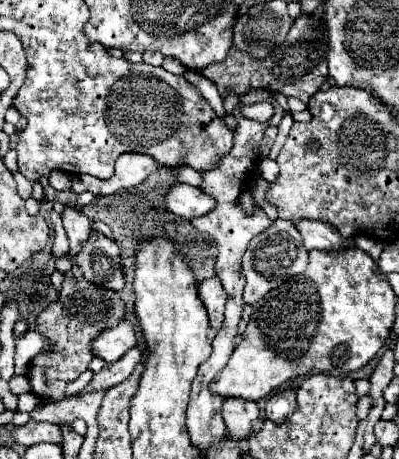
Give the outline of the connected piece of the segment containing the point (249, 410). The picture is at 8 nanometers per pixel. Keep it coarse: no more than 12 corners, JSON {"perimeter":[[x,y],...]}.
{"perimeter":[[225,398],[221,414],[229,434],[243,440],[259,418],[255,402]]}

